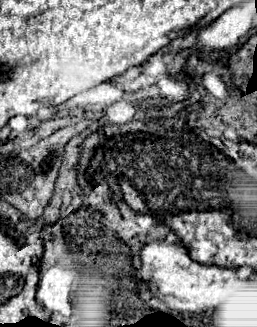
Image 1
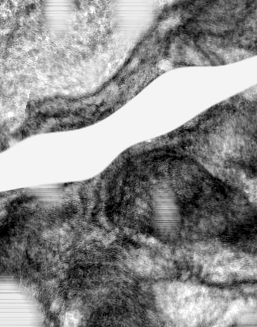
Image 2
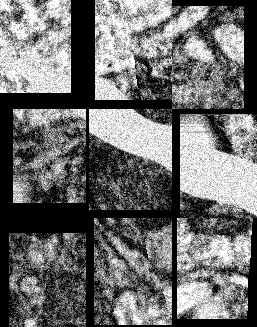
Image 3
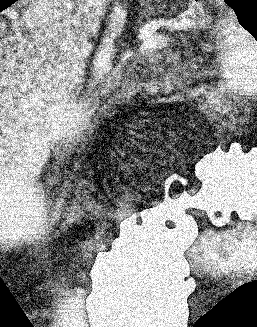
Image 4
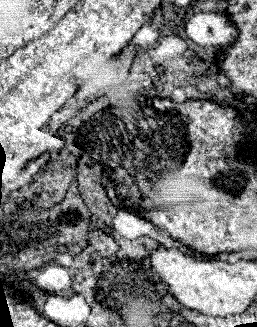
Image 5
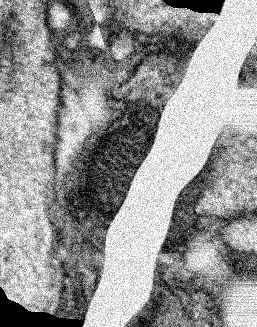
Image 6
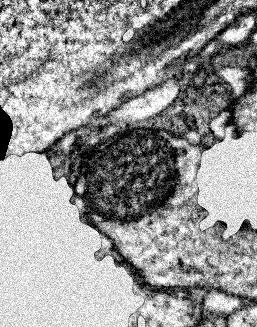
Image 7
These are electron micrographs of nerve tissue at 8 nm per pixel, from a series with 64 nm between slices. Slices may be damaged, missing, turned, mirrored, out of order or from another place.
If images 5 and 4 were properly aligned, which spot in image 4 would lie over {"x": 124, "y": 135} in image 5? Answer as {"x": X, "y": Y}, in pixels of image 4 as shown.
{"x": 127, "y": 143}

